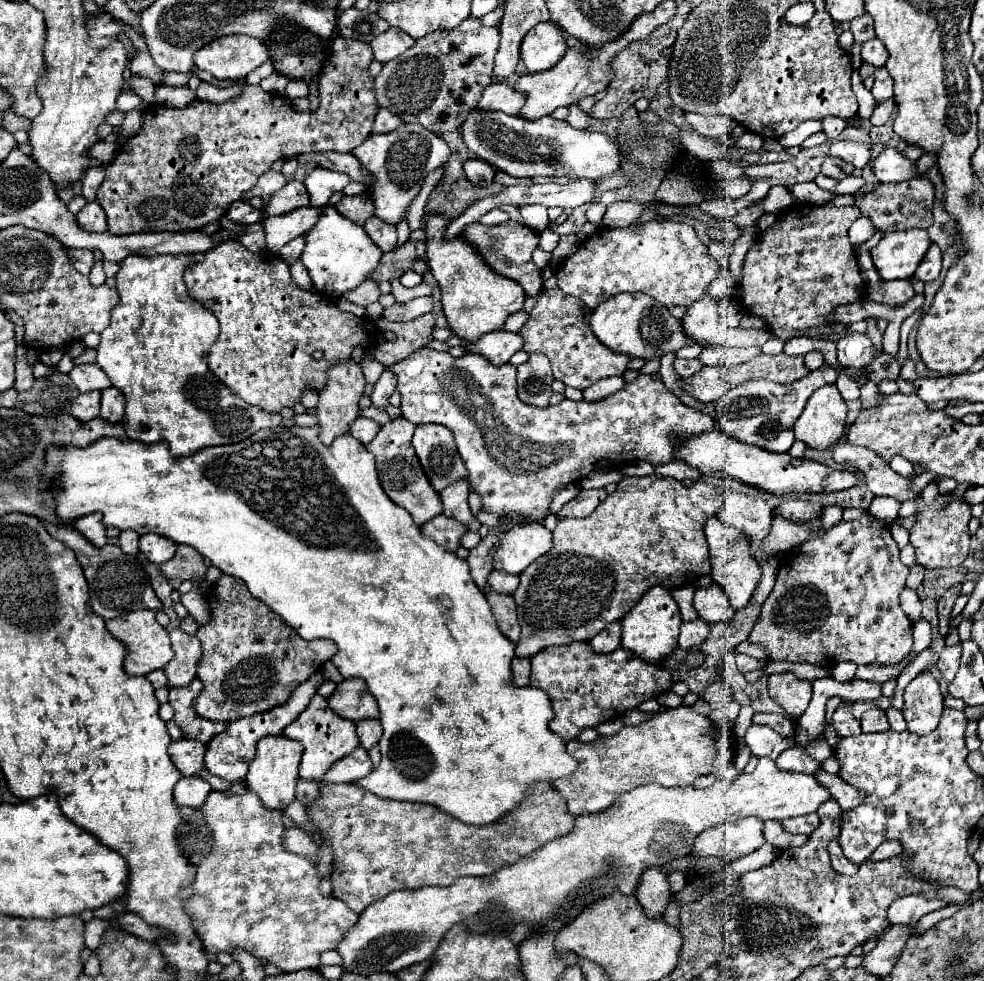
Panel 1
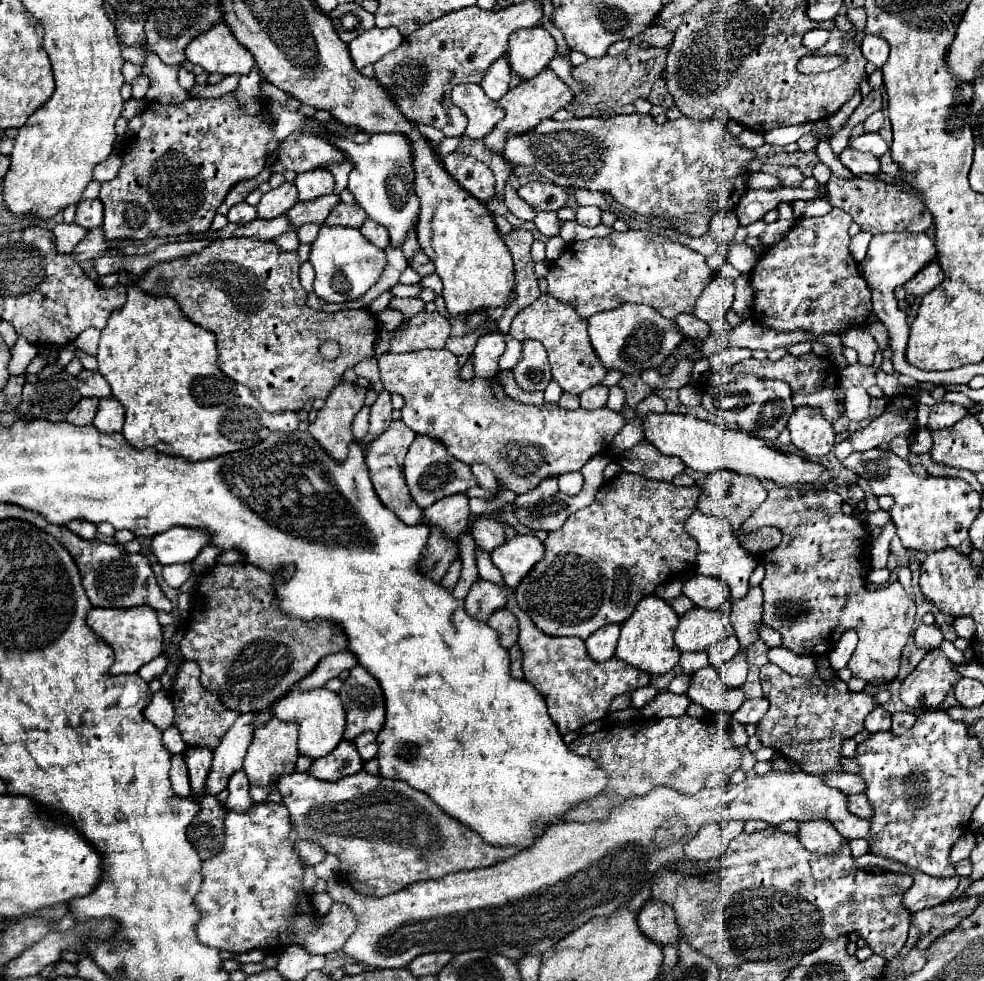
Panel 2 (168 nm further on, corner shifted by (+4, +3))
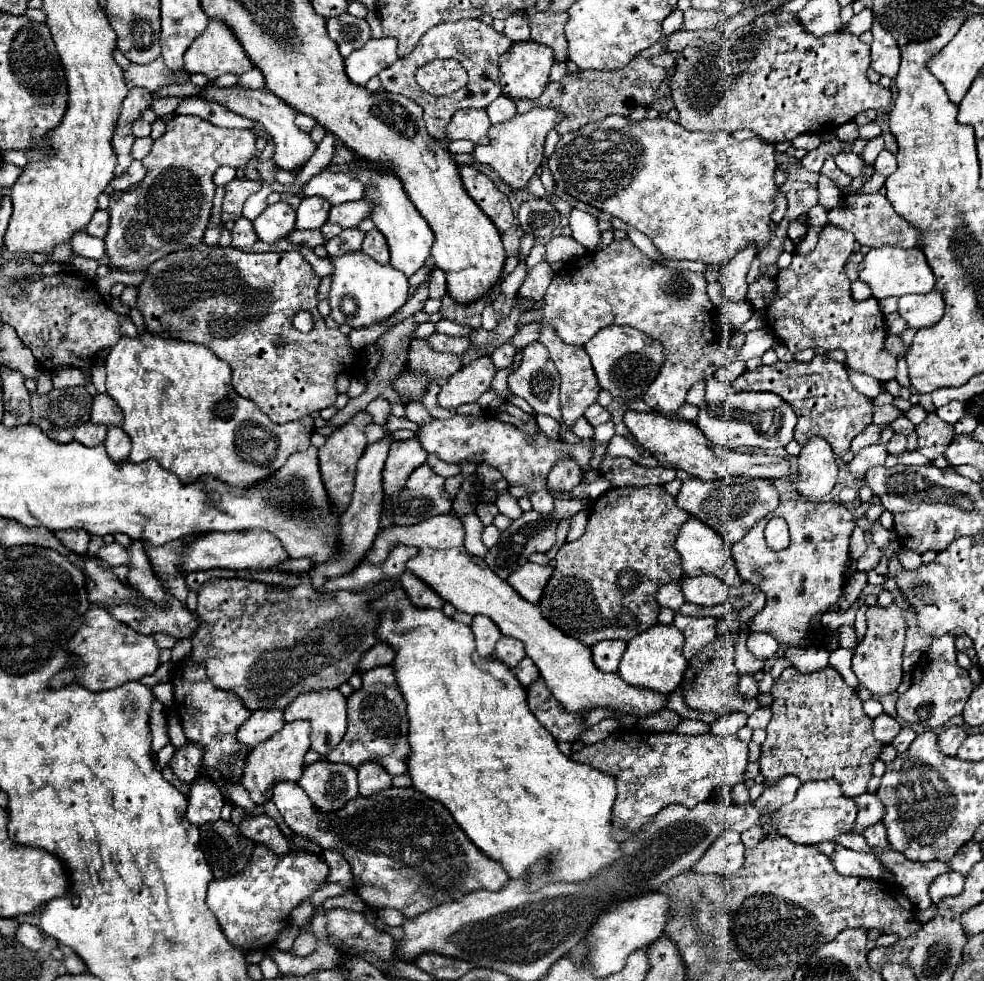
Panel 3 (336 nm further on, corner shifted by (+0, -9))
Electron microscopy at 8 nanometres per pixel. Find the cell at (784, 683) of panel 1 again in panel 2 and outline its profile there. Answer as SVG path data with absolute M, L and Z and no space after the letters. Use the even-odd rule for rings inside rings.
M773 663L761 667L761 685L763 695L771 703L767 715L757 725L761 743L765 747L781 751L785 757L795 761L805 773L813 775L825 771L841 771L841 743L847 737L859 733L863 729L865 717L875 707L879 707L873 695L865 691L851 693L847 685L839 679L835 679L833 685L827 685L821 675L815 675L811 679L793 677Z

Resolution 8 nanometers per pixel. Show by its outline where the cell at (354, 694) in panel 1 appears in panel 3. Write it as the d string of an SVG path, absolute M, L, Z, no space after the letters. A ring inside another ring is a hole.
M381 665L381 667L369 669L363 673L363 687L347 697L347 715L349 715L347 733L345 733L343 741L325 759L331 763L353 765L355 769L361 763L377 761L377 763L381 763L381 767L385 767L385 771L389 771L391 777L405 775L407 773L405 771L405 759L409 757L409 741L405 739L405 735L409 735L409 725L407 725L407 715L405 715L405 699L403 699L401 691L397 691L393 665Z

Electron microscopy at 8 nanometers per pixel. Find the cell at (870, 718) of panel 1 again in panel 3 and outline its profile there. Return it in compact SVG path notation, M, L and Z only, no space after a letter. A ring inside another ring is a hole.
M881 713L877 719L873 719L873 733L875 733L875 739L879 739L881 743L889 745L893 741L893 737L899 733L901 725L897 723L897 719Z

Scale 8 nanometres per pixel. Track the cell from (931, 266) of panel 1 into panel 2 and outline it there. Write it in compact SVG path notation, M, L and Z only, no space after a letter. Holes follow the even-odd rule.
M933 259L933 263L925 265L925 267L923 267L909 283L905 283L903 287L905 287L905 291L907 291L909 295L917 297L917 295L925 295L925 293L929 293L931 289L935 289L941 281L943 281L943 271L941 271L939 263Z

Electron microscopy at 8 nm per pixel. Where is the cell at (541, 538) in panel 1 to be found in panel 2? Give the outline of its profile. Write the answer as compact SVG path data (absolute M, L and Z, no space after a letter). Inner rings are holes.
M515 535L513 539L507 539L503 545L491 551L493 565L501 571L507 587L515 589L519 581L529 573L529 569L543 559L545 547L543 543L533 535Z

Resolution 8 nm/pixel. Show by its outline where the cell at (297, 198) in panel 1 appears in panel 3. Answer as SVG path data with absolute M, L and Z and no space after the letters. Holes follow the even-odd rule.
M279 201L275 205L269 205L261 213L253 221L253 227L263 243L275 243L295 229L295 211L291 209L291 205Z

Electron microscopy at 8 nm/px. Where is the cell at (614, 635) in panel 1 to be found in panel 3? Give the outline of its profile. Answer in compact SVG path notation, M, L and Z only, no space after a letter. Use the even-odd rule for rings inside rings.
M601 641L593 647L593 661L595 665L605 673L615 673L621 661L621 655L625 653L627 643L625 641Z

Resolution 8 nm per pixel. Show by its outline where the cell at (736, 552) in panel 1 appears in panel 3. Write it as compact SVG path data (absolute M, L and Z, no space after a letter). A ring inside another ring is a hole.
M689 517L681 525L679 535L675 539L675 551L681 557L681 567L683 567L683 573L687 577L695 577L695 575L703 573L703 575L715 575L715 577L719 577L721 581L725 581L727 585L733 585L733 587L739 587L743 583L741 577L735 571L735 565L733 565L733 559L731 559L731 551L725 545L725 541L711 527L701 523L699 519Z

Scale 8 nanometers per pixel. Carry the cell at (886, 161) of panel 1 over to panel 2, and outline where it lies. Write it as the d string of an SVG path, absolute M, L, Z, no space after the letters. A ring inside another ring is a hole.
M849 147L841 153L839 161L841 161L853 175L861 175L861 173L877 175L877 173L881 171L881 161L879 161L879 157L869 155L869 153L857 153L857 151L851 151Z

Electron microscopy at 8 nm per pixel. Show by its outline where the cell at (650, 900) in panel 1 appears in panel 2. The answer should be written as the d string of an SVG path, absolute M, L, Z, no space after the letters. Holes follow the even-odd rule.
M657 899L645 901L645 905L637 911L637 921L641 931L659 945L679 941L679 929L673 909Z

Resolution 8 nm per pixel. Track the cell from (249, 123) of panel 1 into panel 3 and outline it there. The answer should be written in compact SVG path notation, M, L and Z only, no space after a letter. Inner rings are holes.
M179 115L169 121L165 135L153 143L151 153L143 159L149 171L141 185L111 195L111 227L105 237L109 267L145 271L155 259L201 243L213 207L215 169L221 165L243 169L253 151L255 135L249 129L221 129L193 115Z

